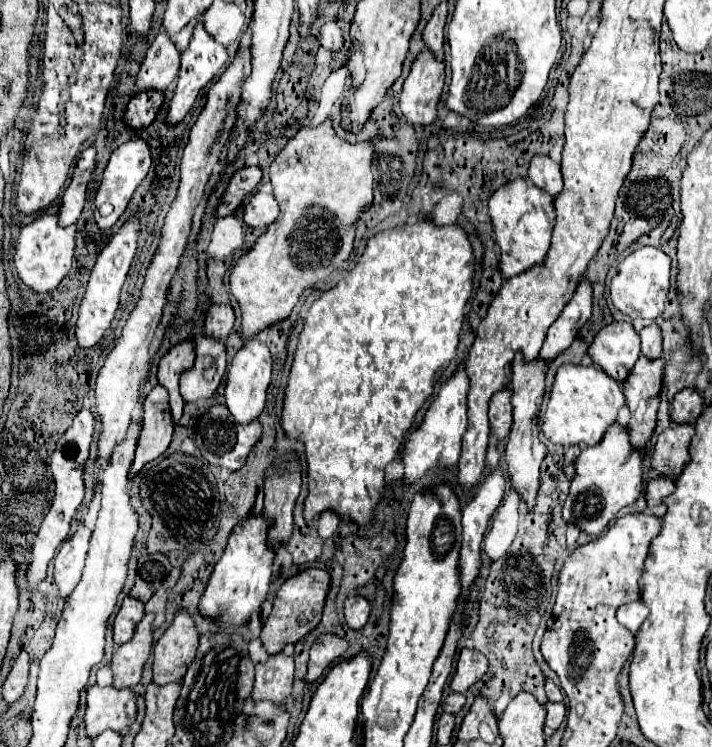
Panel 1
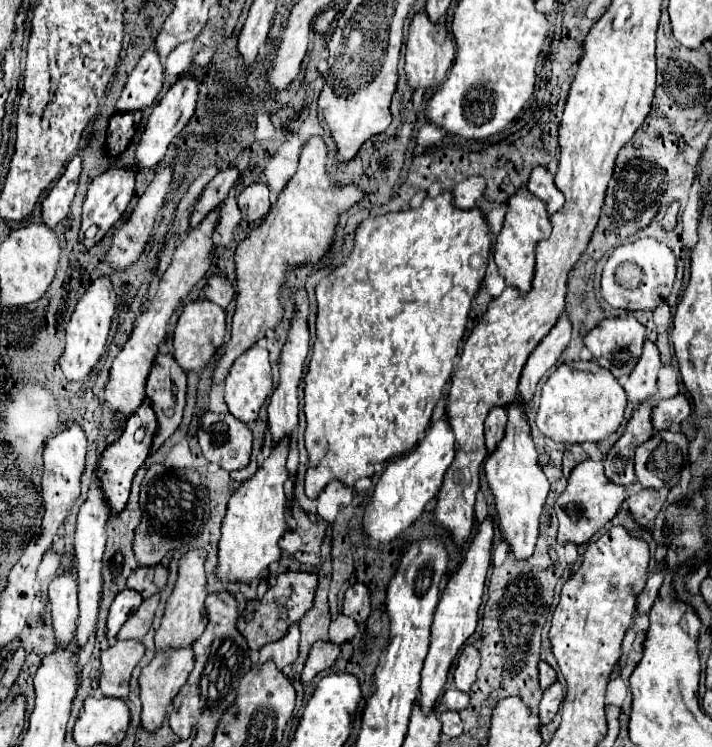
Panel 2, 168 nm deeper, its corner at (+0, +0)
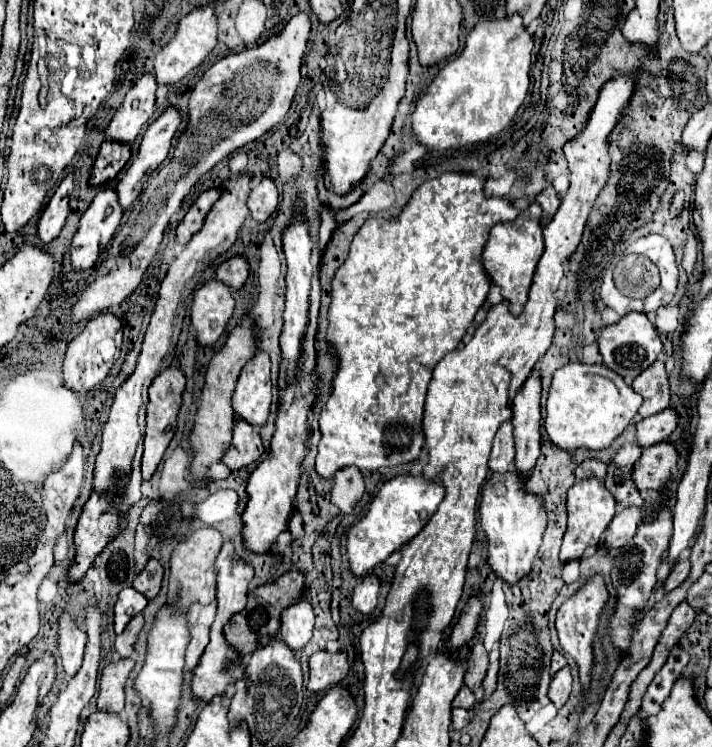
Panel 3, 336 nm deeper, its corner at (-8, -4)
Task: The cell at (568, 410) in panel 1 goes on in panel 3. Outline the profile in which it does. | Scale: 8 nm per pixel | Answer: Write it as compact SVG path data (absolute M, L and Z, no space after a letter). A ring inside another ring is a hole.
M569 363L553 373L547 395L545 431L561 449L605 449L631 423L639 407L641 395L637 395L621 377L617 377L615 383L611 375L587 375L585 363Z

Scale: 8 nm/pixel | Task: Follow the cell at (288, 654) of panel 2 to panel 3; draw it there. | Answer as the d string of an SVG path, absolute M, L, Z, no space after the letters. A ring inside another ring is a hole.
M305 589L301 601L297 601L297 605L291 605L289 609L283 609L281 613L281 639L289 645L289 649L299 651L311 639L313 623L315 615L309 601L309 589Z

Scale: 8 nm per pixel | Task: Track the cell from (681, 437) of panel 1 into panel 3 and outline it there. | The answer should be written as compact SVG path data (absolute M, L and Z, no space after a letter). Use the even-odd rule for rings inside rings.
M657 443L649 449L643 449L641 457L633 465L633 483L641 493L655 491L663 487L677 469L677 449L671 443Z

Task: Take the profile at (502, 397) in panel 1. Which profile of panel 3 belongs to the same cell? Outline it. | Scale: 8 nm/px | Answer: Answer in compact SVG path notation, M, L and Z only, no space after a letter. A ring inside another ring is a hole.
M505 421L493 441L491 449L491 459L489 459L489 469L493 473L507 473L511 469L515 457L515 441L513 441L513 425L511 421Z

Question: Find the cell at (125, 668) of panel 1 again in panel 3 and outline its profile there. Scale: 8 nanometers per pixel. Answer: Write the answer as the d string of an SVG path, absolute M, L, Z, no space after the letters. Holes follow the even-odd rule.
M119 659L117 663L111 663L103 669L101 681L99 681L99 697L97 697L97 709L105 713L121 713L125 705L125 681L133 669L131 659Z

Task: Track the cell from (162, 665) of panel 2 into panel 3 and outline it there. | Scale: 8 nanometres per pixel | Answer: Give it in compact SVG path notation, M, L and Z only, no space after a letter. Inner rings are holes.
M211 601L209 605L193 603L189 607L189 631L191 631L191 641L187 645L187 655L185 655L185 671L191 671L197 667L201 653L205 651L209 643L209 629L213 625L217 613L217 601Z

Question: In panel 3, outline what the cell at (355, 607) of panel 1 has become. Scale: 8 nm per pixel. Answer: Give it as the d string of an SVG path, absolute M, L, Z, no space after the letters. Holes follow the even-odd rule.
M367 575L359 581L359 585L353 591L353 607L367 615L375 609L377 597L379 597L379 577Z

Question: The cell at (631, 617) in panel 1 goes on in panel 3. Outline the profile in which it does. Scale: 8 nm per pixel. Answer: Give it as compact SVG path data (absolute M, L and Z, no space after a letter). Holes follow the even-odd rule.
M683 553L683 555L679 557L679 561L677 561L677 567L671 571L671 575L667 577L667 581L665 581L665 585L663 585L663 587L665 587L667 591L673 591L675 587L679 587L679 585L687 579L689 569L691 569L689 555L687 555L687 553Z

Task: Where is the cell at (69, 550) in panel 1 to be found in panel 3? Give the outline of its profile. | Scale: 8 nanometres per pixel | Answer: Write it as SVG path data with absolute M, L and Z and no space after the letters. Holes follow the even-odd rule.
M63 613L59 619L59 653L63 659L63 669L69 677L73 677L83 661L85 649L85 631L81 631L69 613Z

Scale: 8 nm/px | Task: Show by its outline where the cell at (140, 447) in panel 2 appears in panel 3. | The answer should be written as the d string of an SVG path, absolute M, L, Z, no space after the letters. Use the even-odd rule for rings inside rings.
M95 491L85 503L75 529L75 561L69 567L67 581L77 583L105 545L117 537L117 507L109 503L111 497L101 497Z

